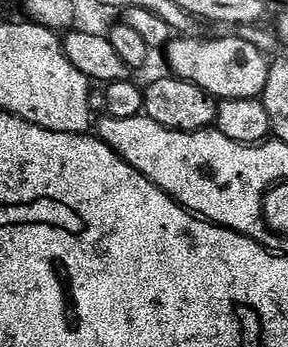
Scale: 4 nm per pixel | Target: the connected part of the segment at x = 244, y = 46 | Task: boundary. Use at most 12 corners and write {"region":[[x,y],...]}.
{"region":[[175,38],[170,71],[219,100],[262,97],[255,44]]}

